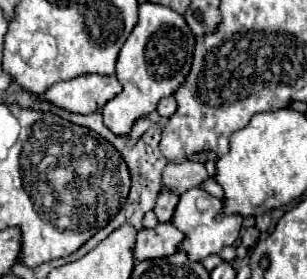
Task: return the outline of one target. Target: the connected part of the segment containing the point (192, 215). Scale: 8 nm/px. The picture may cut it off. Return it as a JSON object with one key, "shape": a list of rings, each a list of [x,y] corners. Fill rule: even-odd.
{"shape":[[[199,187],[195,189],[189,189],[185,193],[179,195],[179,201],[177,201],[177,207],[175,207],[175,213],[173,213],[173,219],[171,223],[185,233],[185,239],[181,241],[179,249],[183,249],[187,253],[187,257],[191,261],[201,261],[209,255],[215,255],[219,253],[223,247],[227,245],[233,245],[239,237],[239,231],[241,231],[241,215],[239,213],[233,213],[233,215],[221,215],[221,219],[217,219],[217,215],[221,213],[221,207],[223,203],[215,199],[215,203],[211,205],[209,211],[199,211],[197,209],[197,199],[199,197],[205,197],[205,199],[211,199],[211,195]]]}

